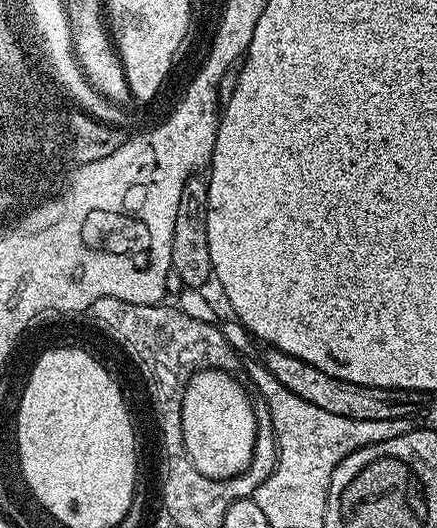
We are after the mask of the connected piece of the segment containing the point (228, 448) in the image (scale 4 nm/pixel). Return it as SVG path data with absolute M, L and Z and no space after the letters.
M201 369L192 375L182 400L184 452L207 478L237 478L256 451L256 410L246 391L227 369Z

